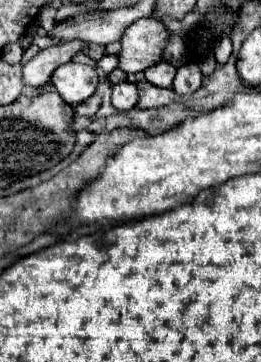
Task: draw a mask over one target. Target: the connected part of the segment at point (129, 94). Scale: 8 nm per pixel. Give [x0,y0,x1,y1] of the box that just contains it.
[111,81,137,111]

